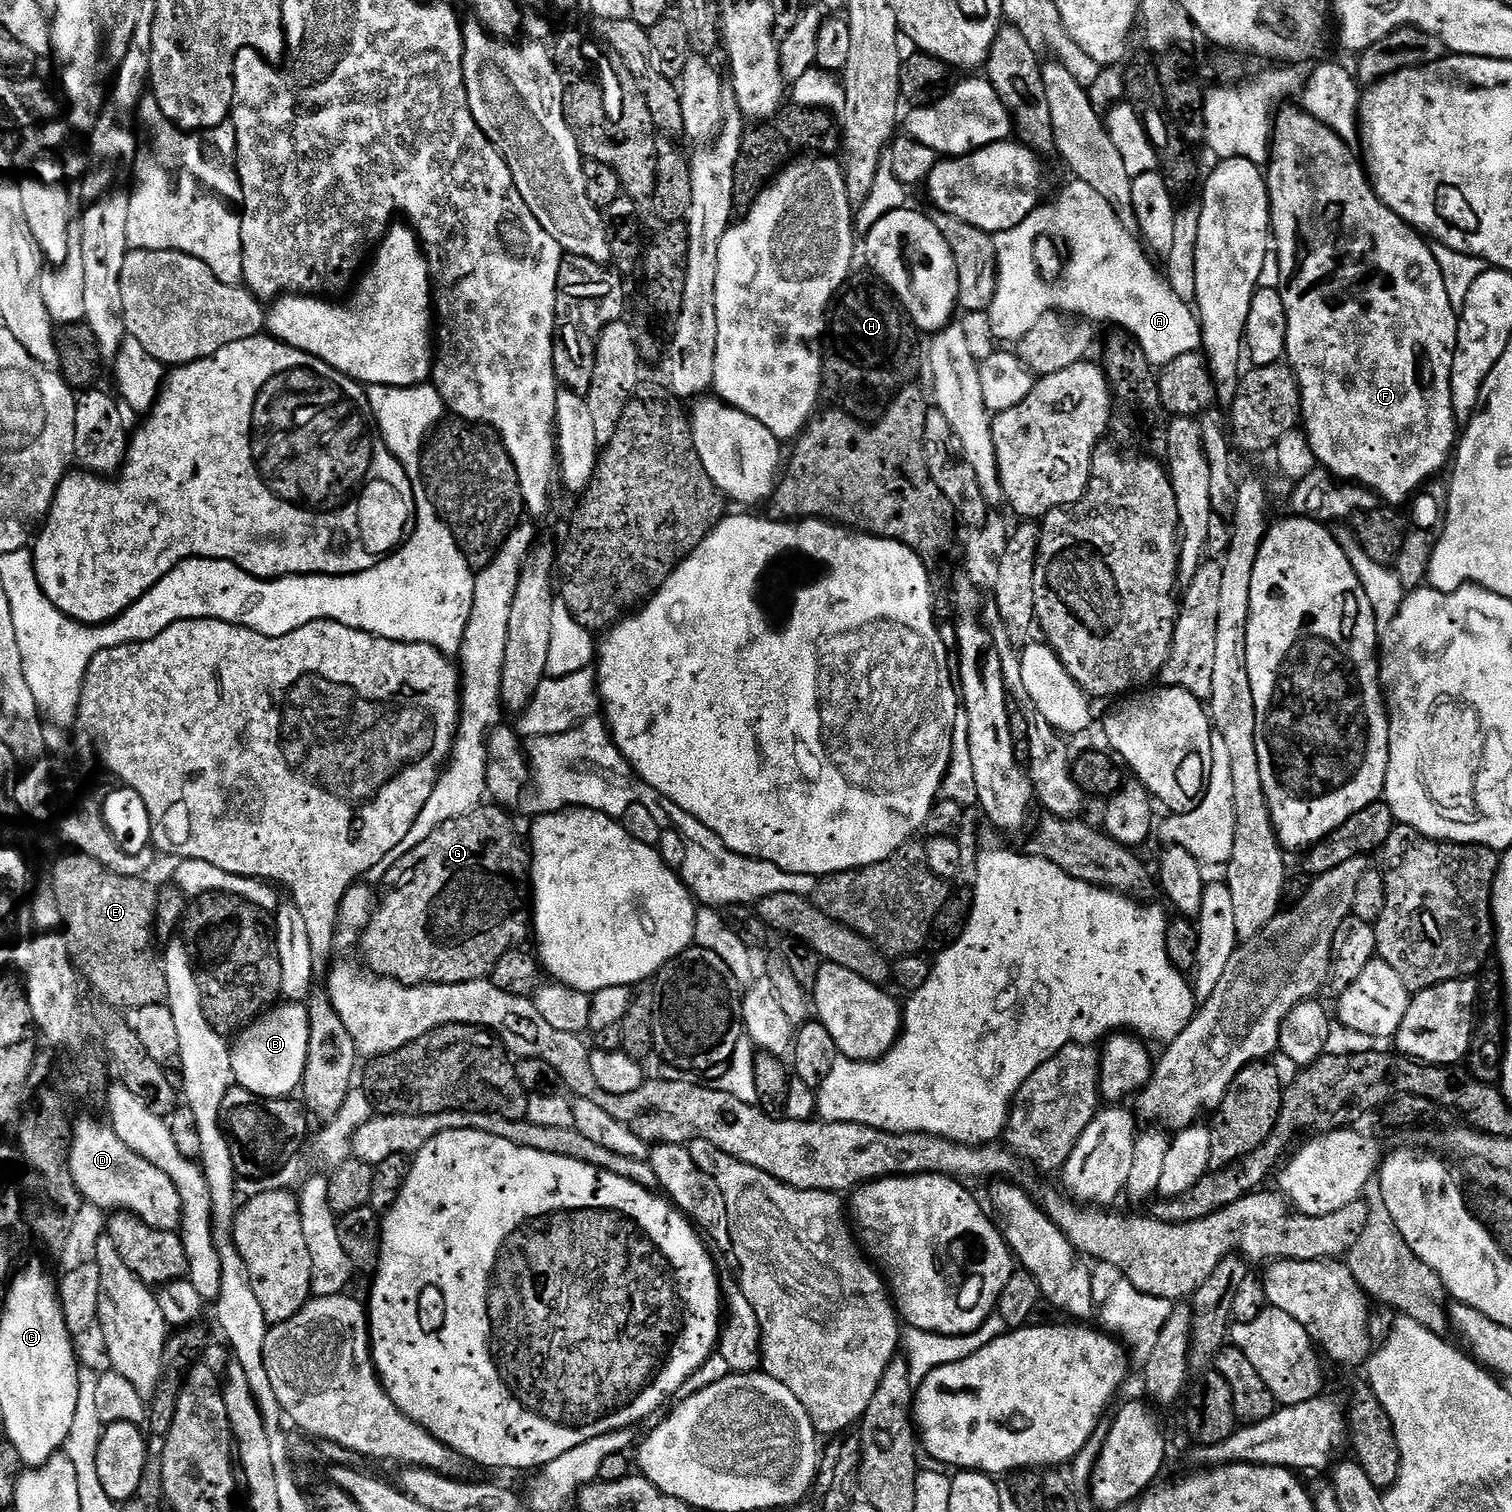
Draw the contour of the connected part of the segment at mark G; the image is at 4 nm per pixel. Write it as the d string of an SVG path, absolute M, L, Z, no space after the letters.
M481 806L479 808L475 808L470 814L462 814L458 818L454 818L450 822L446 822L439 828L438 830L434 830L434 834L430 834L430 838L426 838L422 842L418 842L418 846L414 846L414 850L410 850L409 852L403 853L399 858L400 861L397 862L396 865L393 866L392 869L388 872L388 877L385 878L384 884L388 889L385 890L384 896L379 897L378 903L376 905L375 912L372 913L372 917L370 918L370 922L364 928L364 931L360 933L360 939L358 941L358 952L362 957L362 963L364 967L371 970L373 974L375 974L378 978L383 978L385 980L396 980L399 984L461 984L462 982L470 982L471 980L482 980L485 979L491 973L492 967L498 962L498 958L502 958L502 954L506 954L511 948L521 947L525 943L524 939L529 939L530 936L530 912L522 912L522 908L520 908L520 904L518 904L518 900L516 900L516 896L504 896L504 894L486 894L486 890L488 892L492 892L492 884L494 886L500 886L502 888L502 884L498 884L498 876L502 874L504 876L504 872L506 872L506 876L508 876L508 872L512 872L512 860L516 860L516 858L526 858L526 862L532 862L532 857L530 855L529 845L526 843L525 837L524 840L520 837L520 832L516 829L516 824L511 820L510 817L507 816L509 814L503 807L500 806L491 806L492 808L487 808L487 806Z

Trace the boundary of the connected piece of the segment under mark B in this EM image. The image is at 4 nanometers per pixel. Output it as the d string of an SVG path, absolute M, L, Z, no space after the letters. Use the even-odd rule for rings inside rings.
M280 1002L256 1017L231 1045L233 1078L254 1098L279 1100L301 1087L310 1046L309 1009L300 1002Z

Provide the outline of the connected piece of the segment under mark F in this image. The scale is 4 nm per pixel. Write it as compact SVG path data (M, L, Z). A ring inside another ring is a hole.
M1281 107L1274 116L1274 127L1271 135L1271 151L1270 159L1266 164L1266 179L1268 181L1268 205L1272 208L1272 227L1271 235L1274 237L1274 252L1276 256L1276 264L1280 267L1280 284L1278 283L1278 291L1282 298L1282 306L1286 306L1286 363L1292 369L1292 373L1296 375L1296 381L1300 387L1300 415L1302 417L1302 428L1306 433L1312 453L1316 456L1316 463L1321 468L1328 469L1333 477L1340 482L1355 482L1357 485L1363 486L1367 491L1380 496L1385 505L1401 506L1407 505L1412 497L1429 483L1433 478L1441 475L1440 471L1449 467L1450 461L1454 456L1454 449L1458 443L1458 421L1454 410L1452 409L1452 367L1454 366L1454 354L1456 353L1456 343L1458 342L1458 326L1460 325L1460 317L1458 310L1454 306L1450 306L1450 294L1446 294L1446 282L1442 282L1442 270L1438 270L1438 262L1432 253L1432 244L1421 233L1402 218L1398 218L1398 214L1394 214L1394 210L1390 210L1387 206L1376 197L1375 190L1372 189L1372 181L1369 180L1367 171L1356 156L1353 149L1346 143L1342 142L1342 138L1338 138L1338 134L1334 134L1334 130L1330 130L1328 126L1322 126L1322 122L1315 120L1312 115L1299 107L1284 108Z

